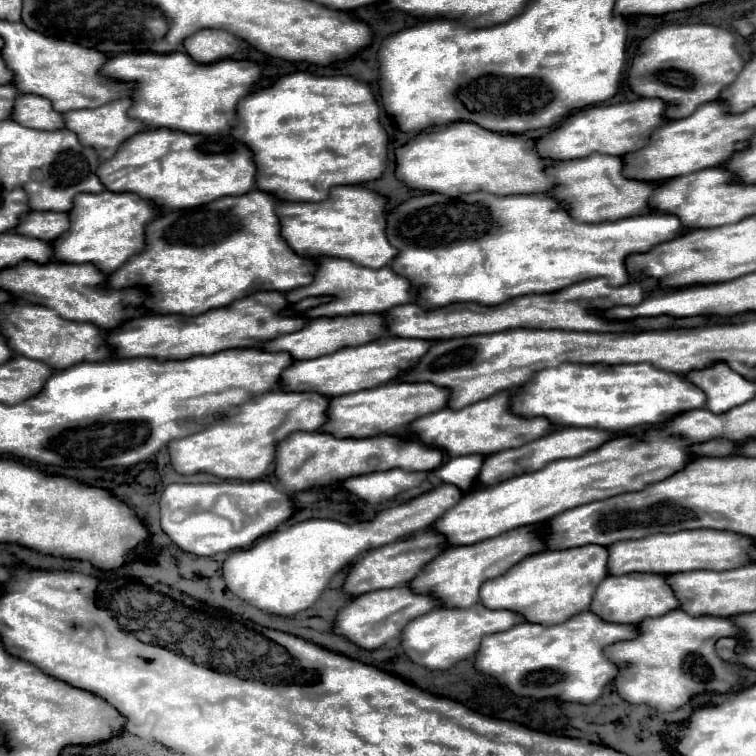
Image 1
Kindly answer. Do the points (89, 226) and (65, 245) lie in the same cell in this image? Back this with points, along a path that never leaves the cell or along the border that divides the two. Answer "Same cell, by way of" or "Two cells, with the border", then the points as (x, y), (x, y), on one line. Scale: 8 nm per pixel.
Same cell, by way of (67, 246)

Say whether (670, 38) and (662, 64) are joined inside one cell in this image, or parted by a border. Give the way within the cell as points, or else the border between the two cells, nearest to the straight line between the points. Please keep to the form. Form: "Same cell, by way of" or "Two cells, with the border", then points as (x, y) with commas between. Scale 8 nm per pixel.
Same cell, by way of (658, 64)

